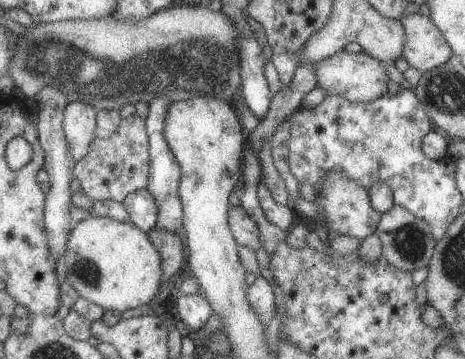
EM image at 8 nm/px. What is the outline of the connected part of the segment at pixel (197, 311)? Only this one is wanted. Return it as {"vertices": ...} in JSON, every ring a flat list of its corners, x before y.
{"vertices":[[176,294,176,319,180,319,188,325,192,333,207,325,207,319,211,316,211,309,204,296,200,294]]}

